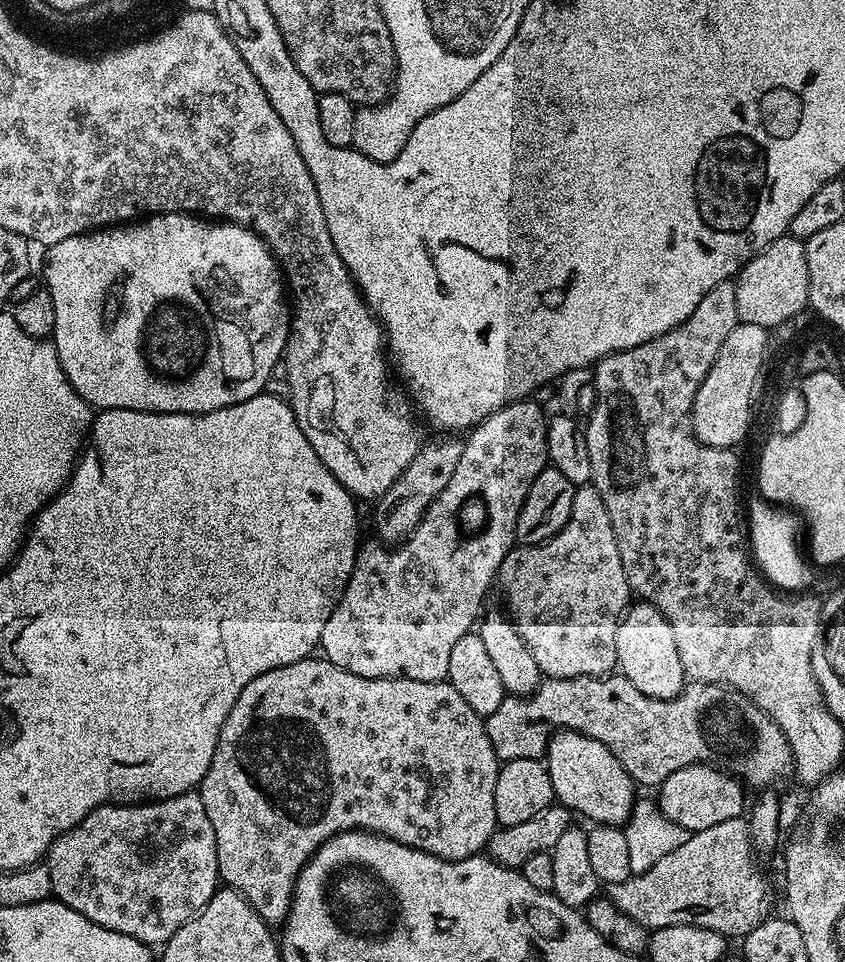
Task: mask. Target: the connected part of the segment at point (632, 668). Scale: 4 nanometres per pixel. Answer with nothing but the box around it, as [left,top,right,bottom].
[616,603,686,700]

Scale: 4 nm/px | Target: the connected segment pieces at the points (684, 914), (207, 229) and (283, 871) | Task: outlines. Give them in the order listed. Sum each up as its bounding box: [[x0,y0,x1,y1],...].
[[607,818,772,938],[42,212,290,412],[198,658,501,926]]

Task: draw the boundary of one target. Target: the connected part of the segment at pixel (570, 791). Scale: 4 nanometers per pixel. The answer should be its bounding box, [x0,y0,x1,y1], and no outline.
[546,731,638,825]

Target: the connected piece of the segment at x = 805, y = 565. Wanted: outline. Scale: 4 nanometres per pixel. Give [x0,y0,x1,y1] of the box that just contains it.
[746,496,816,592]

